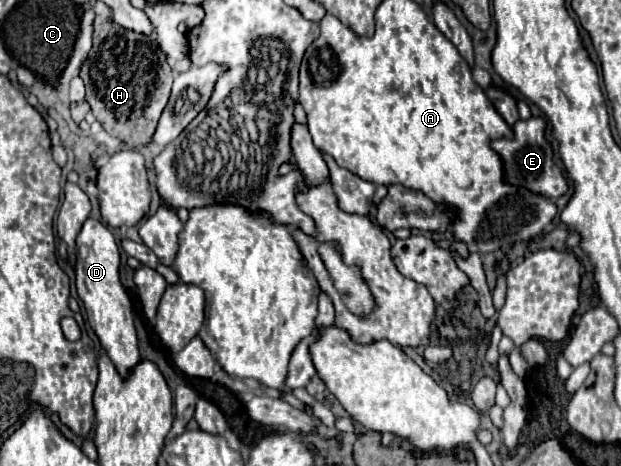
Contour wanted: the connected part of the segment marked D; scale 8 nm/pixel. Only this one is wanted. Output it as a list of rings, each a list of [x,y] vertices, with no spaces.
[[[88,218],[82,224],[82,230],[76,238],[76,290],[80,300],[84,302],[88,322],[92,330],[98,334],[108,358],[114,362],[116,370],[124,376],[132,366],[140,362],[140,352],[136,344],[136,328],[132,318],[130,298],[120,282],[118,274],[120,266],[120,250],[108,226],[100,220]]]

